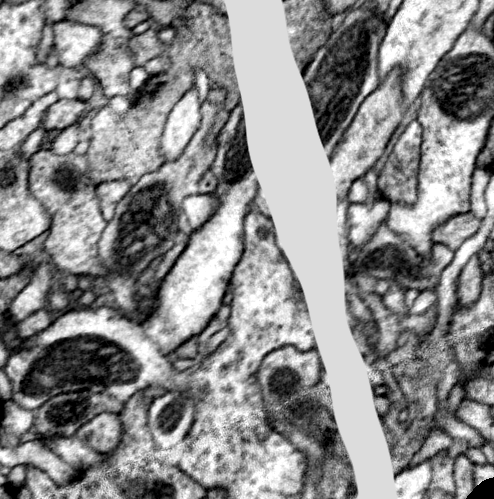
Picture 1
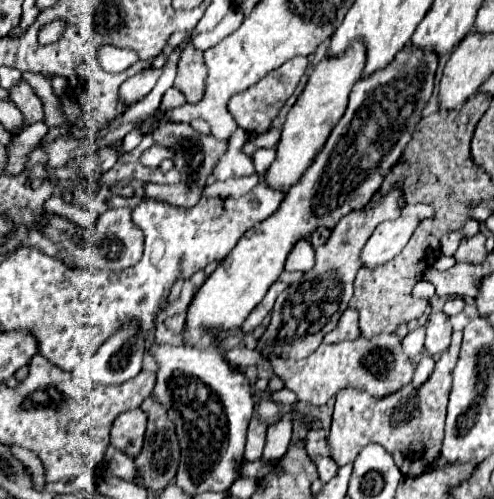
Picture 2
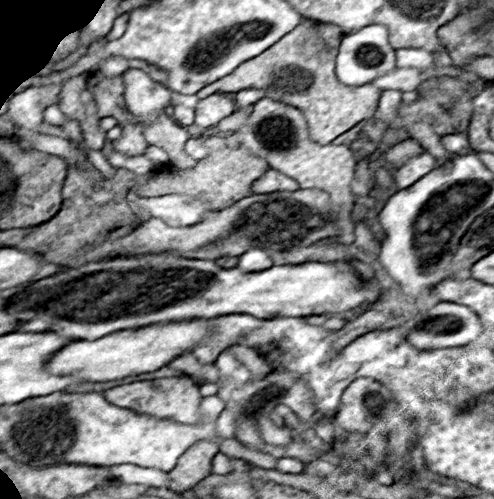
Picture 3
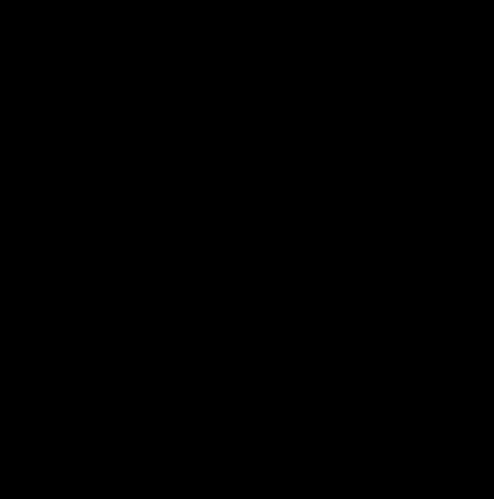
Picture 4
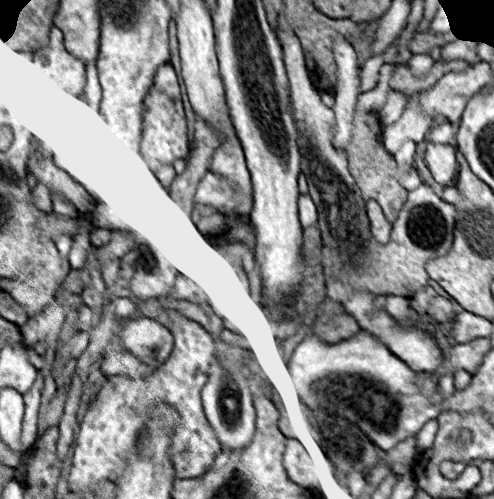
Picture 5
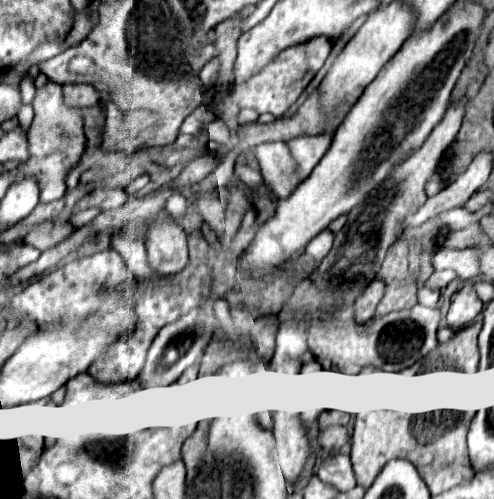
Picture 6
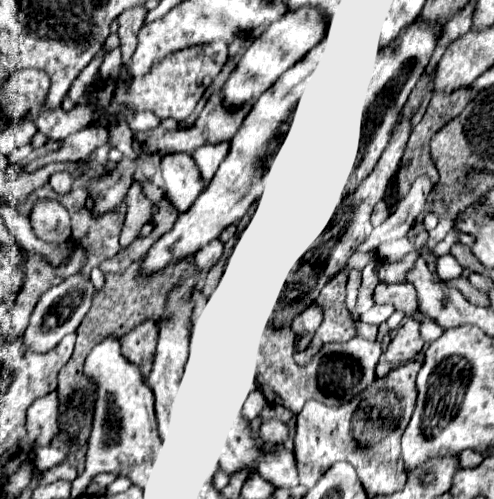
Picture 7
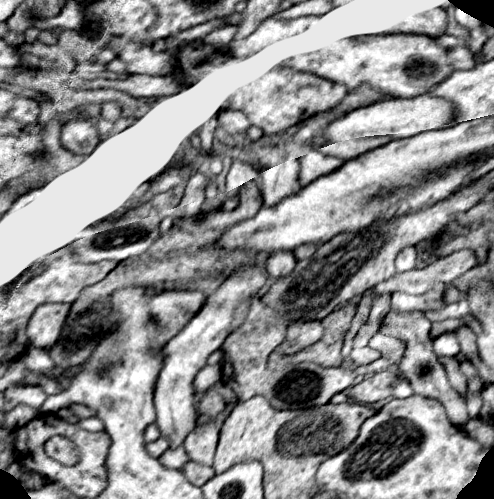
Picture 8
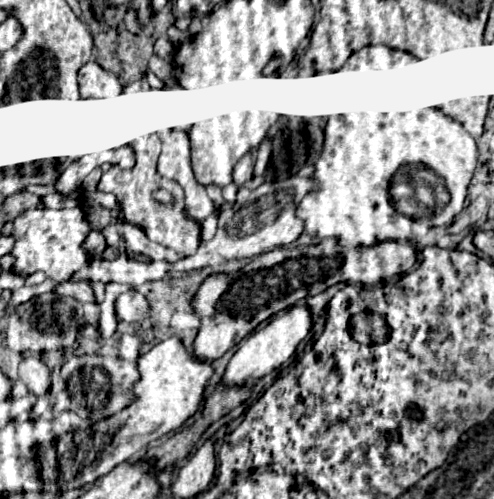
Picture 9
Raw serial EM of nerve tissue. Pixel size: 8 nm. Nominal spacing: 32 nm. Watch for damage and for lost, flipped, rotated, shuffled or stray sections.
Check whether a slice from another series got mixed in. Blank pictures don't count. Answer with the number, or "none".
9

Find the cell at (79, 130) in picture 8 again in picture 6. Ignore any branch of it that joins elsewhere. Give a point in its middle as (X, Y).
(166, 243)

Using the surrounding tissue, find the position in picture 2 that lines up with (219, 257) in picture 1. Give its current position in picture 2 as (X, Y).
(249, 258)

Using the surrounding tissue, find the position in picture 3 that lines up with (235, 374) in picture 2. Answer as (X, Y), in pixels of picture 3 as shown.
(382, 229)

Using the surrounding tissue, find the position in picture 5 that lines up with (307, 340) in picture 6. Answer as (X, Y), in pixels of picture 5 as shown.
(370, 289)

